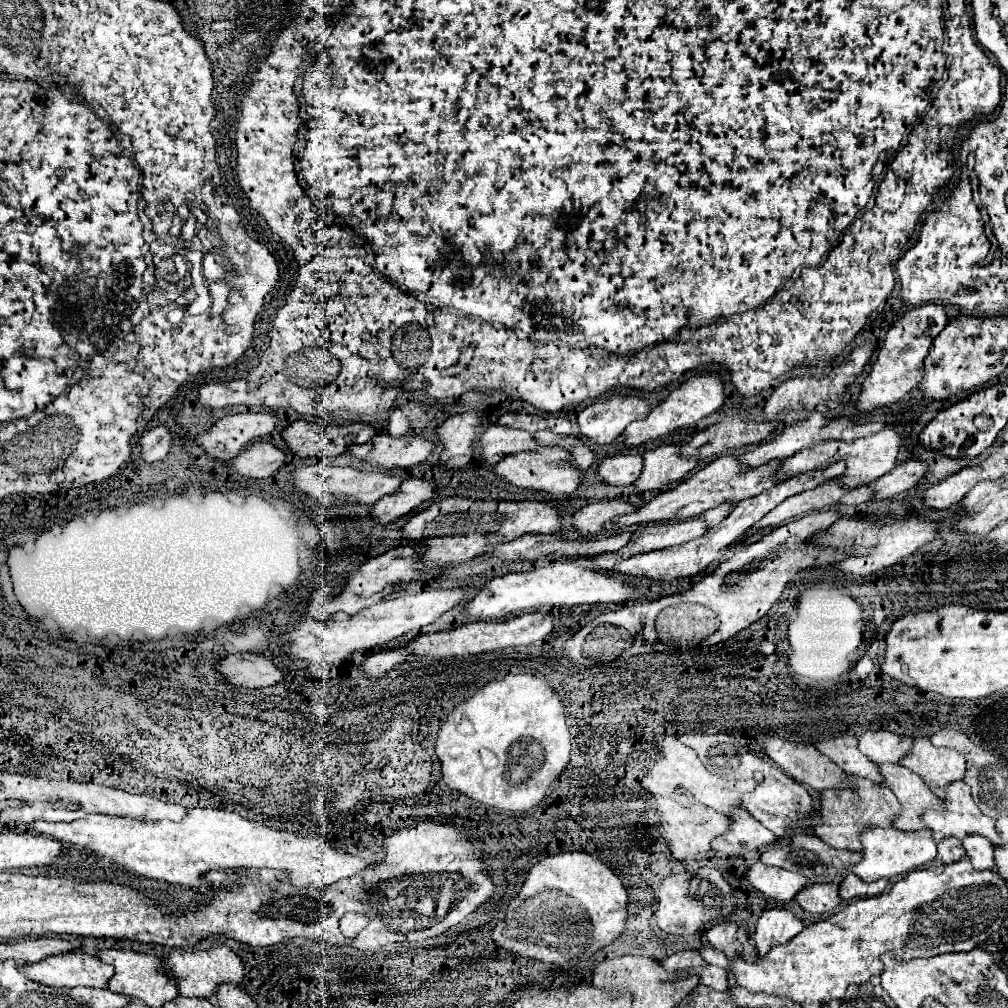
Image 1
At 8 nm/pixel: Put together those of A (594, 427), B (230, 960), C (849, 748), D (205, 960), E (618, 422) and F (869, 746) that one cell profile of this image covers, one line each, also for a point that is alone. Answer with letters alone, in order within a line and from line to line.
A E
B D
C
F

